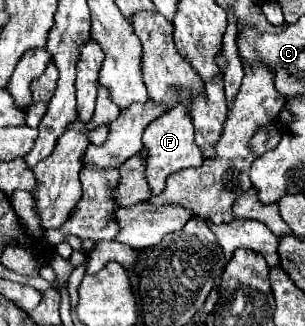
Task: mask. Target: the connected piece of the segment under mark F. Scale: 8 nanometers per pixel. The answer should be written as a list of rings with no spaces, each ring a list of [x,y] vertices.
[[[178,105],[170,111],[166,111],[162,117],[152,121],[144,129],[144,147],[148,149],[148,159],[146,159],[146,179],[154,195],[162,193],[164,183],[170,173],[176,173],[184,167],[198,167],[202,165],[204,157],[200,147],[194,143],[194,127],[192,127],[192,117],[186,111],[186,105]]]

